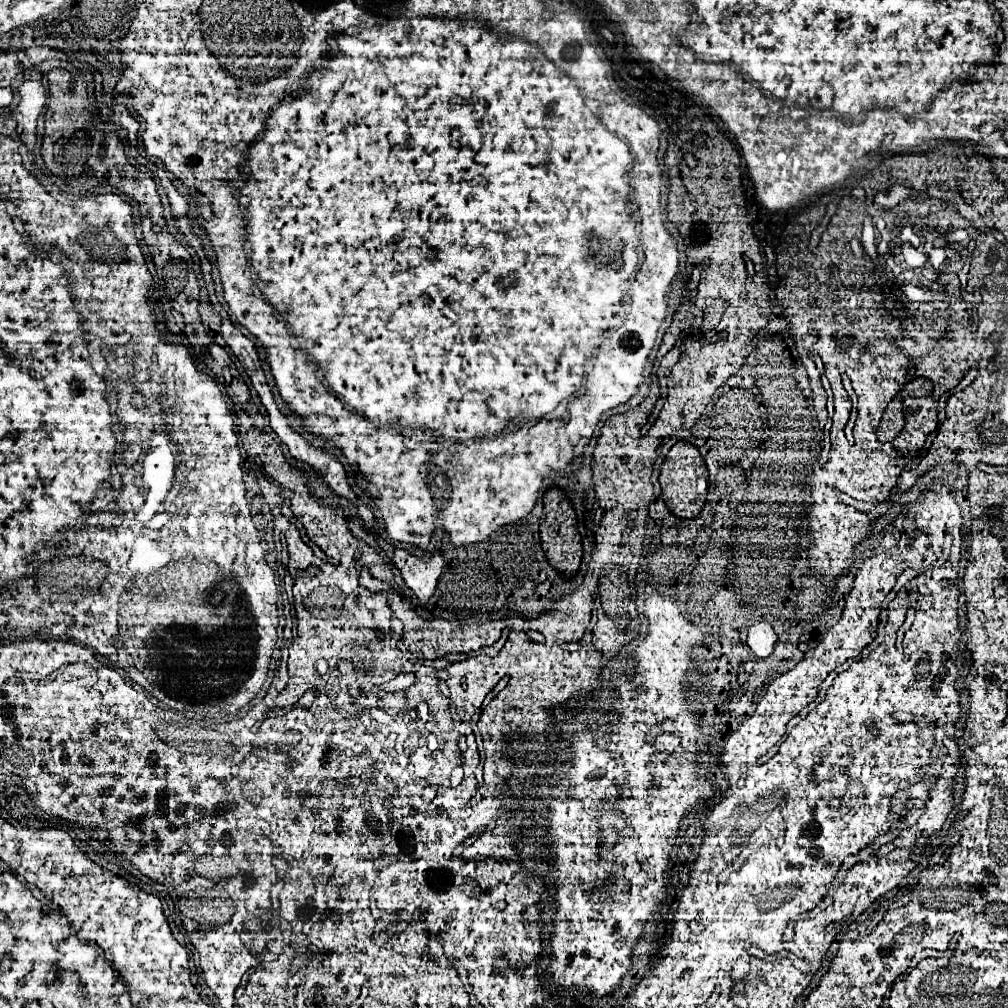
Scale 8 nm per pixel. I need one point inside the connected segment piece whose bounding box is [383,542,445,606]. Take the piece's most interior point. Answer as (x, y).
(421, 574)

